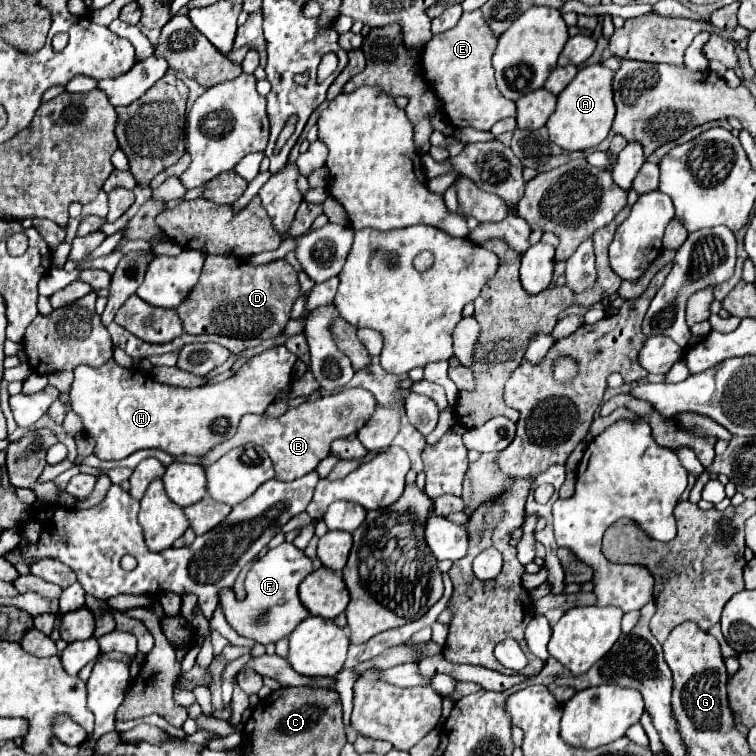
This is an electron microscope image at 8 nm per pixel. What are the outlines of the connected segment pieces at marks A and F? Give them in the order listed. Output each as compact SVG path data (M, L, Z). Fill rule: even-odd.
M591 64L577 72L571 84L557 96L557 110L547 120L551 142L561 146L563 150L573 152L573 150L597 148L607 138L611 122L615 118L613 76L615 70L609 70L603 64Z
M285 542L269 550L247 572L247 578L245 578L247 596L243 600L237 600L233 590L223 590L221 606L223 606L227 622L233 626L233 630L239 636L251 638L263 646L271 642L277 644L279 640L289 638L289 634L297 628L297 624L309 616L309 610L299 600L297 586L311 572L313 572L311 560L305 556L303 550L297 550L293 544Z

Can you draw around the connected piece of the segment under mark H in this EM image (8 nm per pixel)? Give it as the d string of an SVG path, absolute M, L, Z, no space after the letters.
M275 346L271 350L261 352L259 356L253 356L229 380L223 380L217 384L205 384L201 388L177 388L177 386L161 384L153 378L145 380L139 370L133 370L133 368L127 370L111 358L99 368L77 366L73 370L75 378L73 378L73 384L69 390L71 408L75 414L81 416L85 430L95 438L97 446L95 446L93 454L99 456L101 460L121 460L143 448L161 448L161 450L169 452L171 456L183 456L183 454L205 456L213 446L235 436L239 420L245 412L261 414L267 410L269 404L275 402L275 396L281 390L285 390L293 380L291 372L293 372L295 360L297 358L285 346Z

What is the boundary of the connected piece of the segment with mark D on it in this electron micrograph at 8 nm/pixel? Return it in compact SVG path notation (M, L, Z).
M207 256L197 286L189 292L189 296L179 304L177 314L183 320L183 330L187 334L221 334L231 338L273 338L279 336L285 322L289 320L291 306L299 296L299 280L297 272L289 262L275 260L263 266L253 264L233 264L227 256Z

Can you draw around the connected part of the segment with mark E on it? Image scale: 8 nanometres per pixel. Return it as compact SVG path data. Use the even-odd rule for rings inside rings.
M481 10L475 12L463 12L463 16L459 18L459 22L447 30L445 34L435 34L427 46L421 52L421 70L423 70L423 78L425 82L435 90L435 94L441 98L443 102L443 112L449 118L453 128L477 128L477 130L491 130L491 126L503 118L515 116L515 102L503 98L503 94L499 94L499 88L495 84L495 76L493 76L493 64L491 64L491 56L495 52L497 46L497 36L493 34L493 30L489 28L489 24L485 22Z

